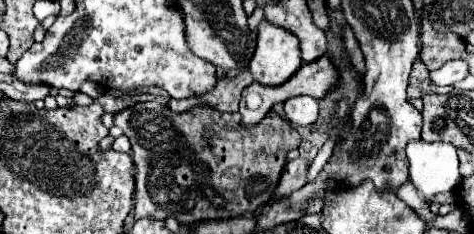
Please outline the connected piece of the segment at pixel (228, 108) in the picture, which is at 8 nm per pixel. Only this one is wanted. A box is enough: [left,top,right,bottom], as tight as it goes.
[169,70,253,112]

